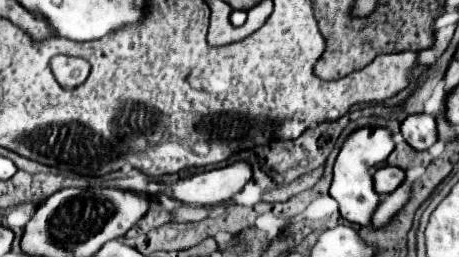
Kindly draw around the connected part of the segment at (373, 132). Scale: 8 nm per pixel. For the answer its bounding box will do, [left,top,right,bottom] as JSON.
[331,127,395,225]

